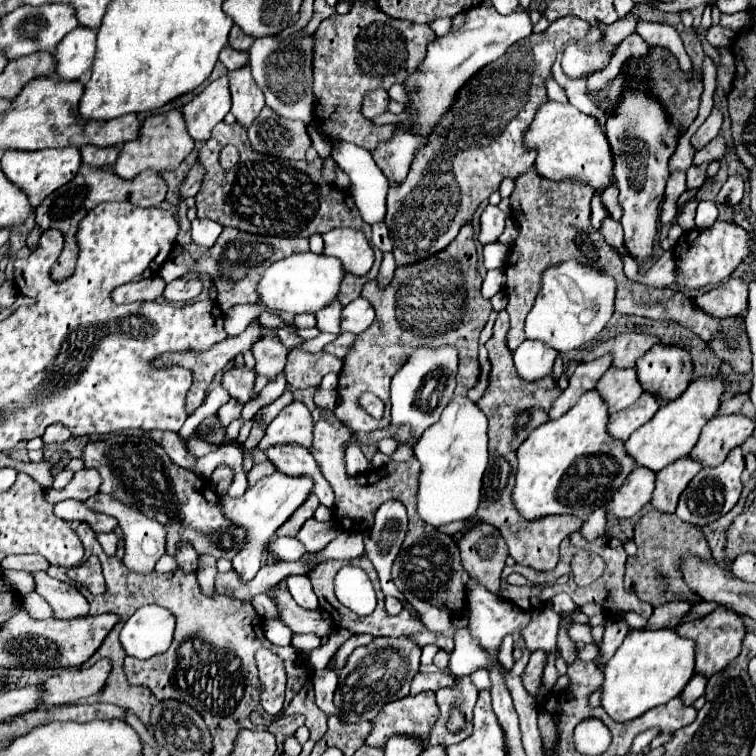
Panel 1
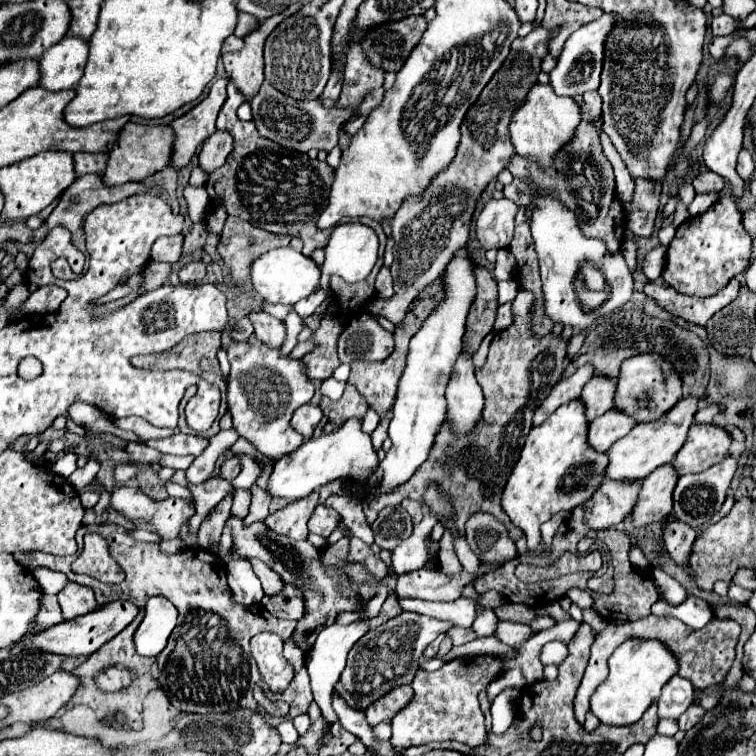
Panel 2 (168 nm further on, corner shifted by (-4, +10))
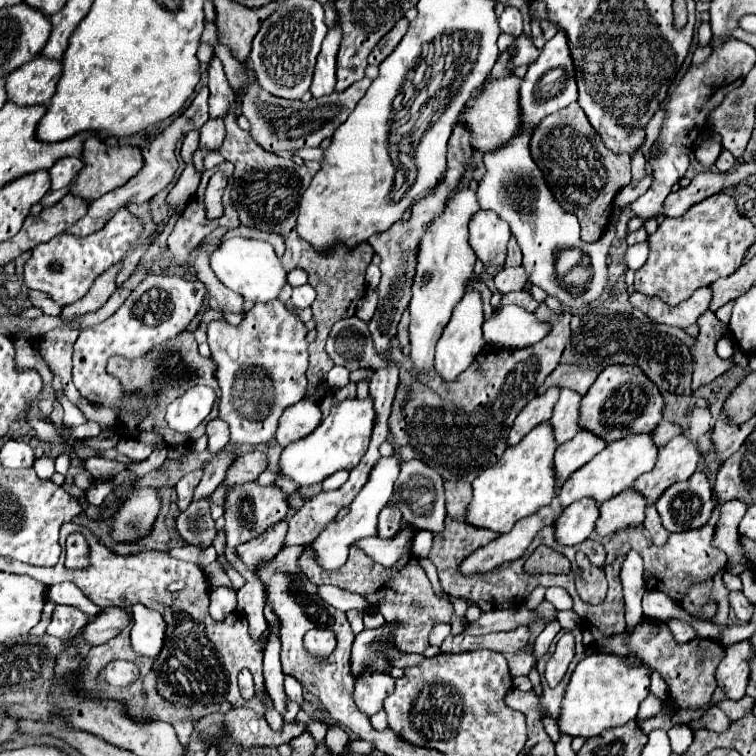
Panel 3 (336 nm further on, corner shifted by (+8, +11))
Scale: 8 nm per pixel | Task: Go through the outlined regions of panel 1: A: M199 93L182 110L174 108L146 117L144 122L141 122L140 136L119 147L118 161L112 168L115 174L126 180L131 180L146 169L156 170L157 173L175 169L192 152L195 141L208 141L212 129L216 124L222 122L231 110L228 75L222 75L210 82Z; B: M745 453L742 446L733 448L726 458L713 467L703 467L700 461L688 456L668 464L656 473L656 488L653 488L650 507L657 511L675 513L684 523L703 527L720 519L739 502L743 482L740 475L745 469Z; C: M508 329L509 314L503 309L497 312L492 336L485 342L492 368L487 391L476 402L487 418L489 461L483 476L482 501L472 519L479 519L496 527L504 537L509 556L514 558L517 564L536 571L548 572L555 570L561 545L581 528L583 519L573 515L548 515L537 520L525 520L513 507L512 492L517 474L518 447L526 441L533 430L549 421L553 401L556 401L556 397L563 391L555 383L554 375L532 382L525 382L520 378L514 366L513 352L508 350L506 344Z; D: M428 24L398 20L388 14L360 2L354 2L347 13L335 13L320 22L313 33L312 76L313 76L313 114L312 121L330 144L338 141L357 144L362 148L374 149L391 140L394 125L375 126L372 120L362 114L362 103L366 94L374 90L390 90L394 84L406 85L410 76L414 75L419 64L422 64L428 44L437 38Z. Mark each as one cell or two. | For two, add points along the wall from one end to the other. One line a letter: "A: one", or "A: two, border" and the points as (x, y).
A: two, border (181, 110), (187, 133), (195, 140)
B: two, border (703, 467), (679, 495), (675, 512)
C: one
D: one

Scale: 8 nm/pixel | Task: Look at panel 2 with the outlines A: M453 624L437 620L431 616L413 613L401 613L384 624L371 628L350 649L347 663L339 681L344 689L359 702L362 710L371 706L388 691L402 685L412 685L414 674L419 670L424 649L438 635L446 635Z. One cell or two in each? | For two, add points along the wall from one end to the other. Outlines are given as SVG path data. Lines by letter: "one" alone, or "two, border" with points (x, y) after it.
A: one

